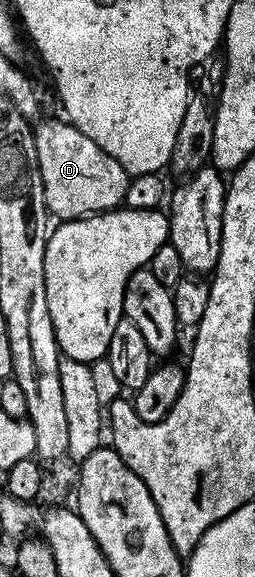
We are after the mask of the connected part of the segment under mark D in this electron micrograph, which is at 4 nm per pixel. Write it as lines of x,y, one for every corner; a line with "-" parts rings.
47,120
35,128
37,142
37,162
41,166
41,178
45,182
45,198
47,211
56,221
86,220
89,216
99,216
103,212
114,212
124,207
127,199
127,187
132,177
123,169
123,161
109,158
93,138
85,138
81,130
77,130
70,122

